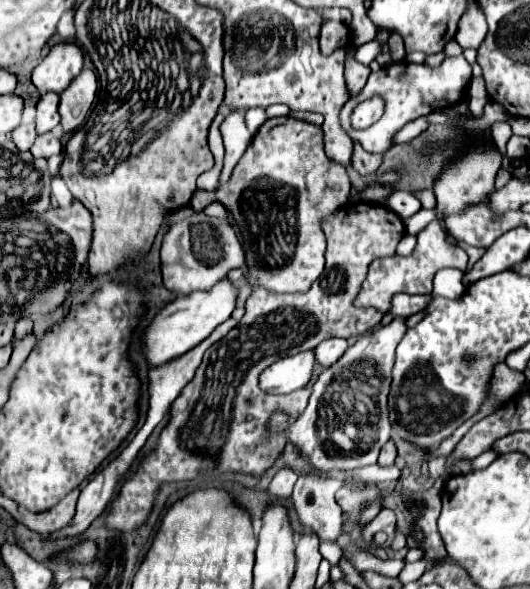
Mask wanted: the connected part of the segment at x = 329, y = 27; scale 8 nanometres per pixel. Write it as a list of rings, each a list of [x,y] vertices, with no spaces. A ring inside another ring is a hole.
[[[329,20],[329,22],[323,22],[321,26],[321,34],[319,34],[319,46],[321,46],[321,54],[323,56],[331,56],[337,48],[345,48],[351,40],[351,34],[349,34],[349,26],[343,24],[341,20],[335,22],[335,20]]]

